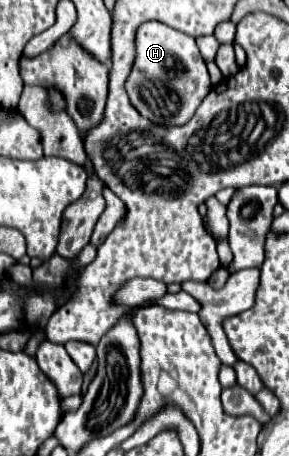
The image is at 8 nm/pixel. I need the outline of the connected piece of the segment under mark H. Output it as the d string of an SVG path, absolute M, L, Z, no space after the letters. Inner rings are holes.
M147 21L141 23L135 33L135 61L125 81L125 89L131 105L149 121L157 125L183 125L191 119L191 115L211 89L211 81L205 61L199 55L199 49L191 35L167 27L165 23L159 21ZM151 79L159 79L163 83L163 89L159 91L159 97L149 97L147 103L145 99L141 99L139 85Z

